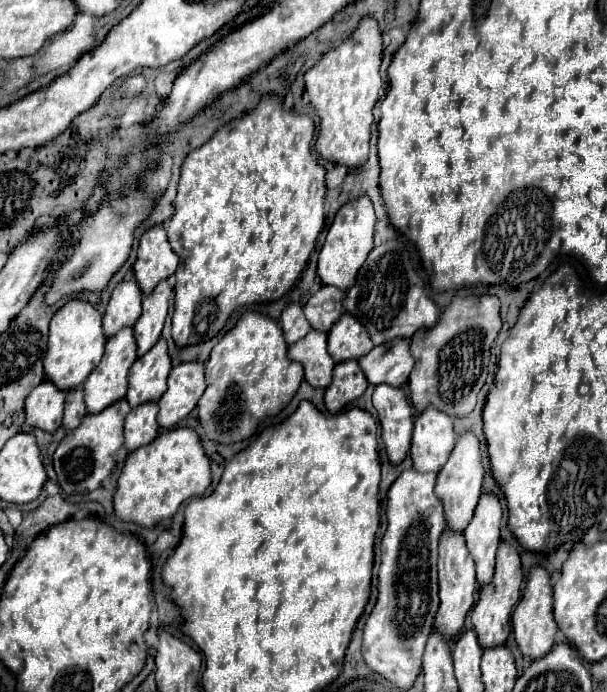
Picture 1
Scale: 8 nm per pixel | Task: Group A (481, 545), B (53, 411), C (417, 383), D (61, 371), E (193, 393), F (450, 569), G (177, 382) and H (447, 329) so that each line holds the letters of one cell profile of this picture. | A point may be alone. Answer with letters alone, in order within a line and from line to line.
A
B
C H
D
E G
F

